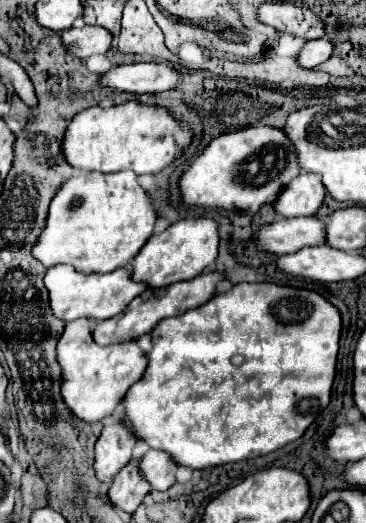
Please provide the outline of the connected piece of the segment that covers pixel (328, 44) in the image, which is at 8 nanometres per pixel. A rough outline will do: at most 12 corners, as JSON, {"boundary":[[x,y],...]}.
{"boundary":[[329,38],[305,44],[299,54],[303,68],[317,68],[333,54]]}

